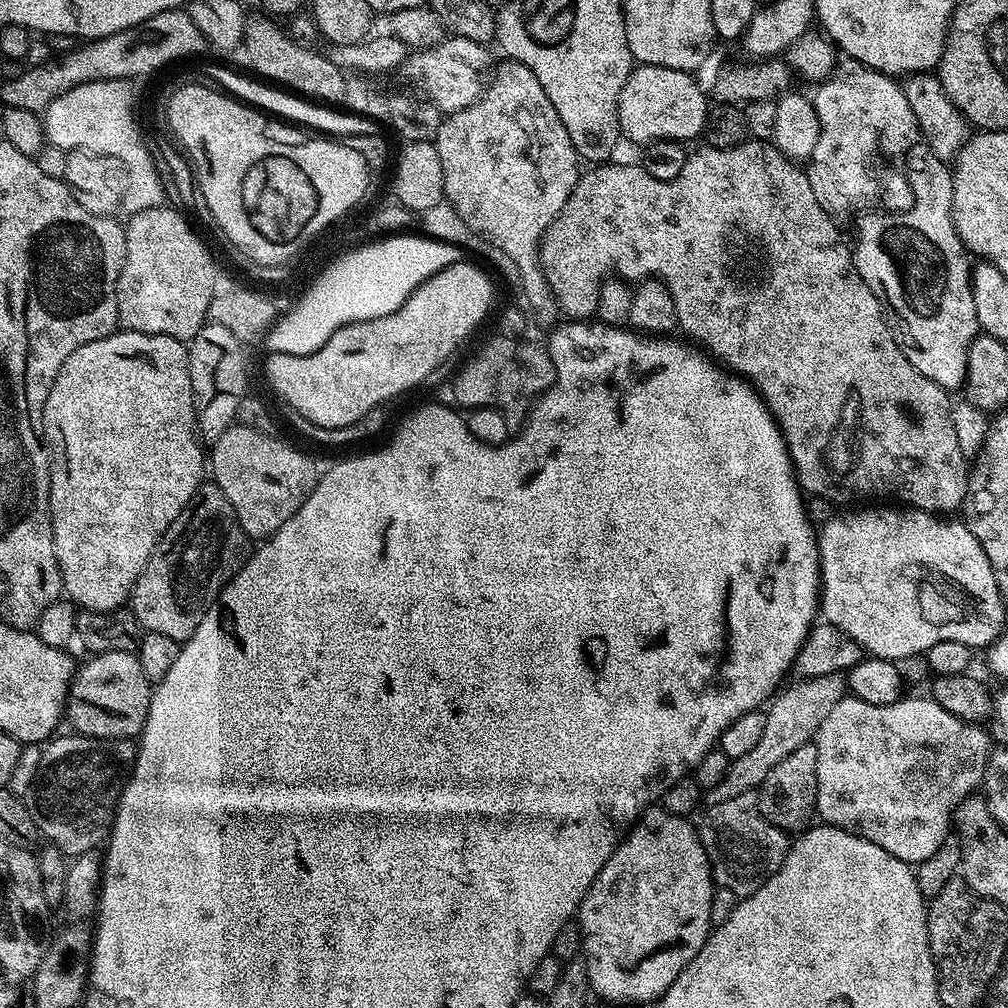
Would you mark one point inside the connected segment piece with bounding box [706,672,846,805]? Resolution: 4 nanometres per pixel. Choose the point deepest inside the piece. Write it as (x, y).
(793, 719)

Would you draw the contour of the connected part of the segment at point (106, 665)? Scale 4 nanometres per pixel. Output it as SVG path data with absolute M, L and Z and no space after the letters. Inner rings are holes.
M106 651L90 657L73 675L65 704L67 723L77 735L92 739L129 739L145 726L152 701L152 681L142 670L140 657L128 651Z

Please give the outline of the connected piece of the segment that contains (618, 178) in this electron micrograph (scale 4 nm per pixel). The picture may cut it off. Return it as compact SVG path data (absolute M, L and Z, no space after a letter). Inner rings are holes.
M751 138L744 143L734 146L733 148L714 148L711 146L700 146L697 152L693 151L689 155L686 166L682 166L682 170L678 174L678 178L673 180L659 180L651 174L646 174L643 163L636 164L612 164L613 162L600 162L583 173L580 179L576 181L574 190L570 194L570 198L566 198L566 206L562 206L562 210L558 214L558 218L554 218L554 222L550 222L550 226L544 231L544 237L540 240L540 255L538 262L542 266L544 276L548 279L548 285L552 287L552 292L556 295L556 302L561 313L564 312L569 321L572 322L588 322L596 315L596 308L600 305L600 288L604 285L605 280L616 277L625 282L639 282L649 278L661 280L670 290L670 294L674 298L674 306L676 307L676 323L679 331L684 331L683 335L687 337L693 345L699 346L713 360L719 362L729 372L745 379L755 388L758 395L764 399L764 404L770 410L770 414L775 418L780 426L780 432L784 435L784 441L788 444L788 453L792 459L792 466L796 470L796 479L800 482L800 487L809 497L821 496L833 502L839 500L856 500L859 496L893 496L901 505L907 506L912 510L923 510L933 514L952 514L952 512L963 505L966 494L968 493L968 478L970 475L969 461L962 454L962 450L958 450L958 437L954 435L954 422L950 422L949 393L945 389L940 388L934 382L930 382L930 378L926 378L926 374L922 374L918 370L914 370L914 366L910 366L910 358L906 358L906 354L902 354L902 350L898 346L898 342L894 338L894 334L888 328L888 320L884 316L884 308L878 302L878 298L874 294L874 290L870 290L870 286L866 286L866 282L862 278L862 274L858 274L856 262L854 259L853 249L846 241L840 237L840 228L835 224L833 213L827 212L818 202L818 198L814 198L814 190L810 190L810 178L807 171L799 163L793 162L787 158L776 148L772 142L763 140L753 140Z

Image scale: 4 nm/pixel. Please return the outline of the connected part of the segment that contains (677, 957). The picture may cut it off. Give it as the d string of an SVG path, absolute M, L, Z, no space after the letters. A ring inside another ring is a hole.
M663 806L649 808L612 851L580 904L578 923L589 986L595 995L597 992L612 1004L651 1005L659 1000L698 950L702 950L713 929L710 910L714 881L700 833L692 822L687 816L675 816Z

